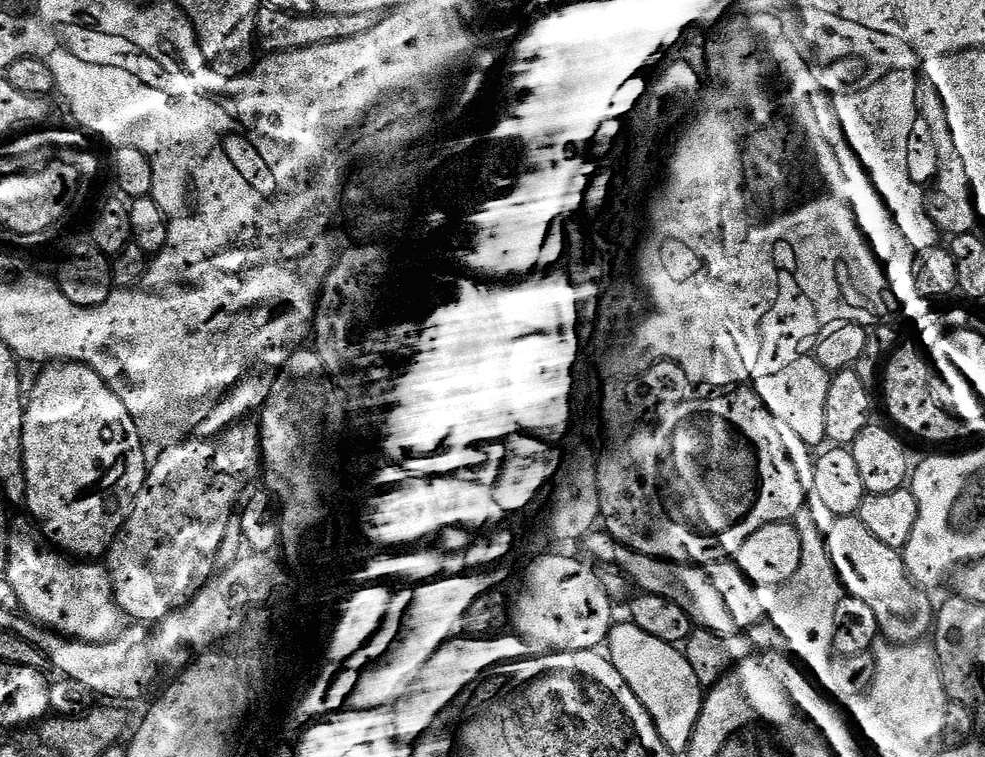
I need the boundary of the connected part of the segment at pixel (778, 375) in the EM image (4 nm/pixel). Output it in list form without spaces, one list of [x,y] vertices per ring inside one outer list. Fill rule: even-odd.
[[[811,355],[804,356],[801,360],[778,369],[777,372],[770,372],[761,375],[755,381],[754,390],[775,416],[785,420],[787,424],[793,424],[797,430],[803,430],[805,433],[812,432],[815,428],[823,429],[828,424],[828,399],[834,377],[832,372],[824,368]]]

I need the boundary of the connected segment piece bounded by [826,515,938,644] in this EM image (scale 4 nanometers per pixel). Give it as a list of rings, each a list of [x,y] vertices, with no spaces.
[[[859,515],[839,517],[830,534],[826,538],[828,545],[828,556],[832,559],[832,565],[840,575],[840,582],[844,586],[845,593],[850,596],[862,598],[878,614],[881,637],[889,644],[919,644],[925,639],[924,636],[933,631],[936,623],[937,605],[932,605],[932,600],[927,591],[921,588],[911,576],[908,575],[908,568],[904,564],[904,557],[899,551],[886,542],[878,542],[874,534],[860,521]]]

